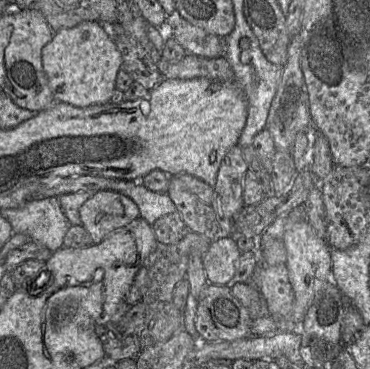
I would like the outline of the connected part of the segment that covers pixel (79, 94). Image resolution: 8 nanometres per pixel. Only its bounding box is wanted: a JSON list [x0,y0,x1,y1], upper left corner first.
[42,21,121,107]

